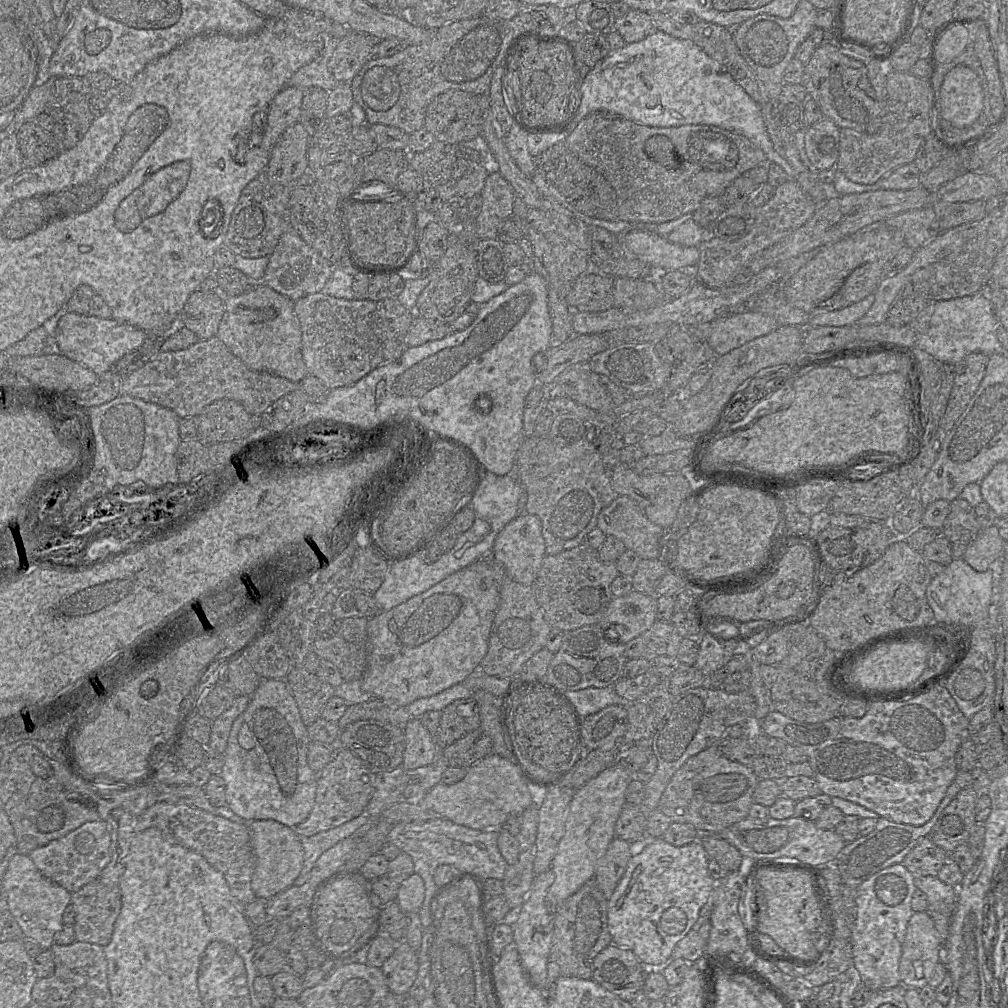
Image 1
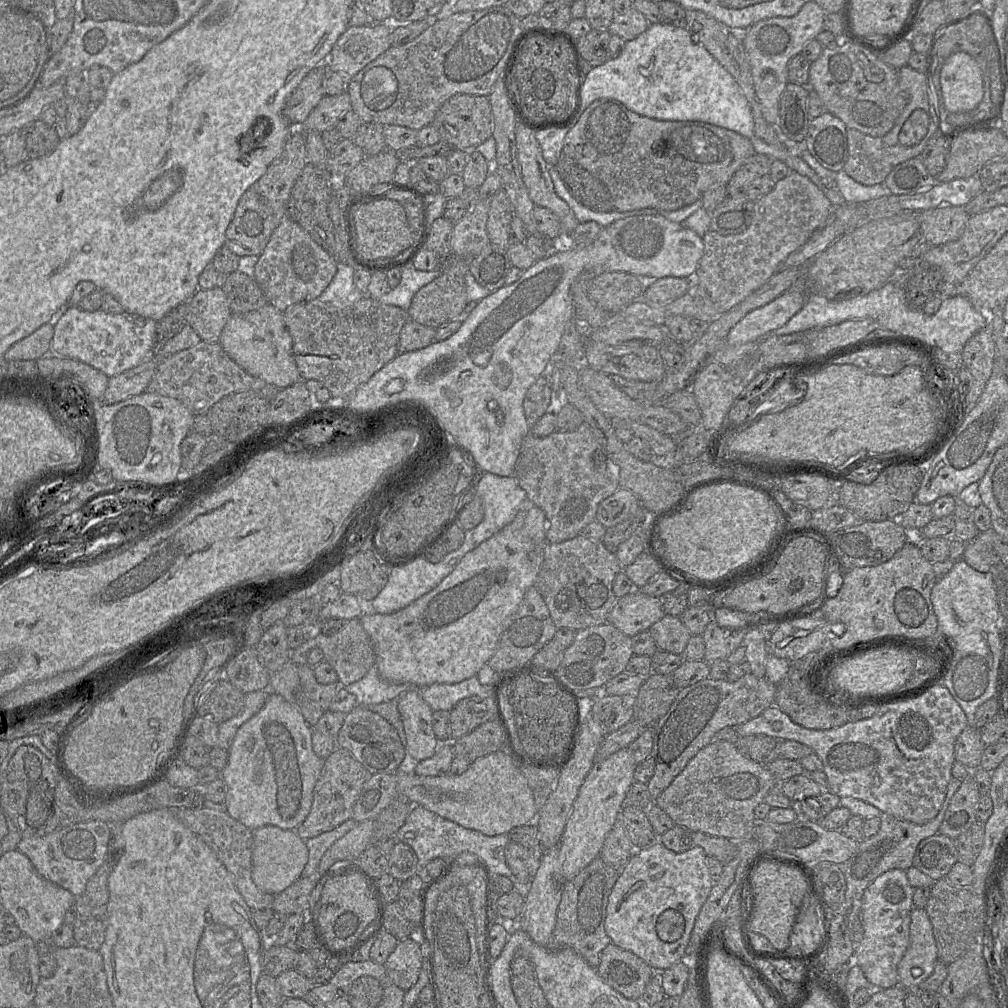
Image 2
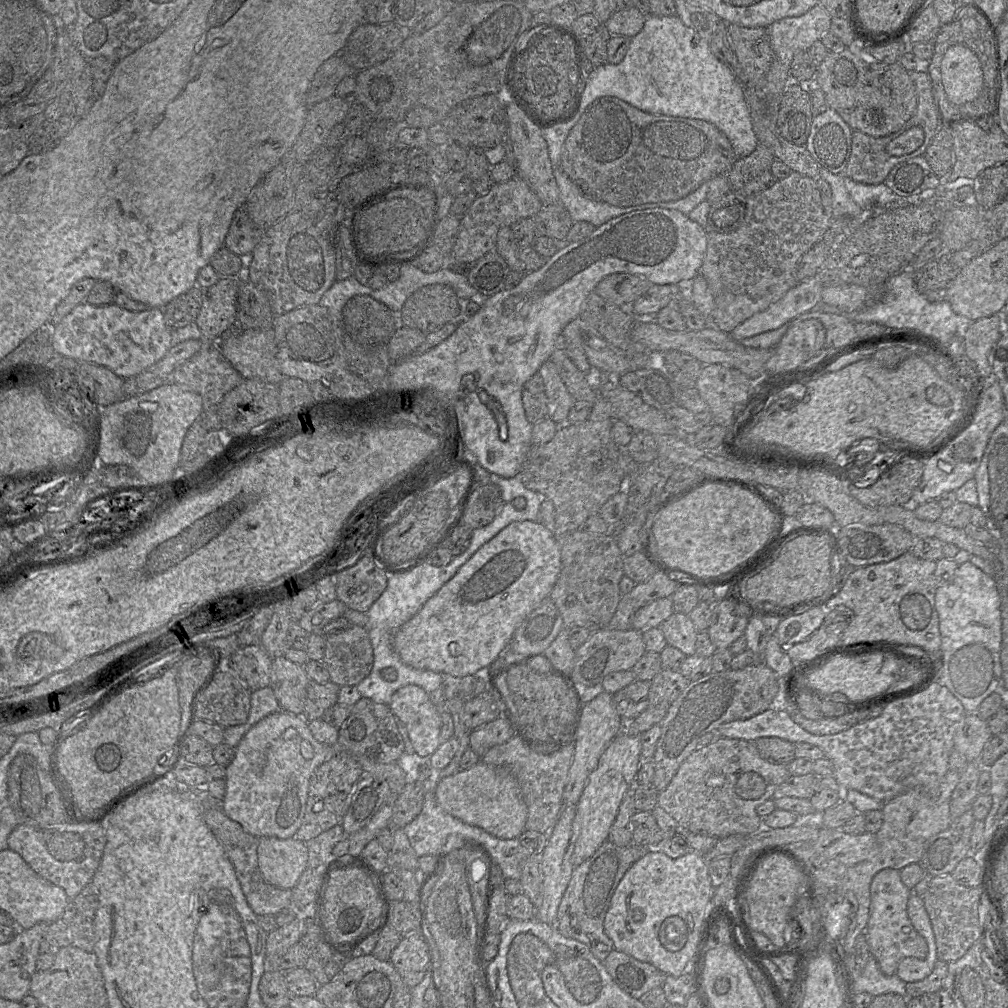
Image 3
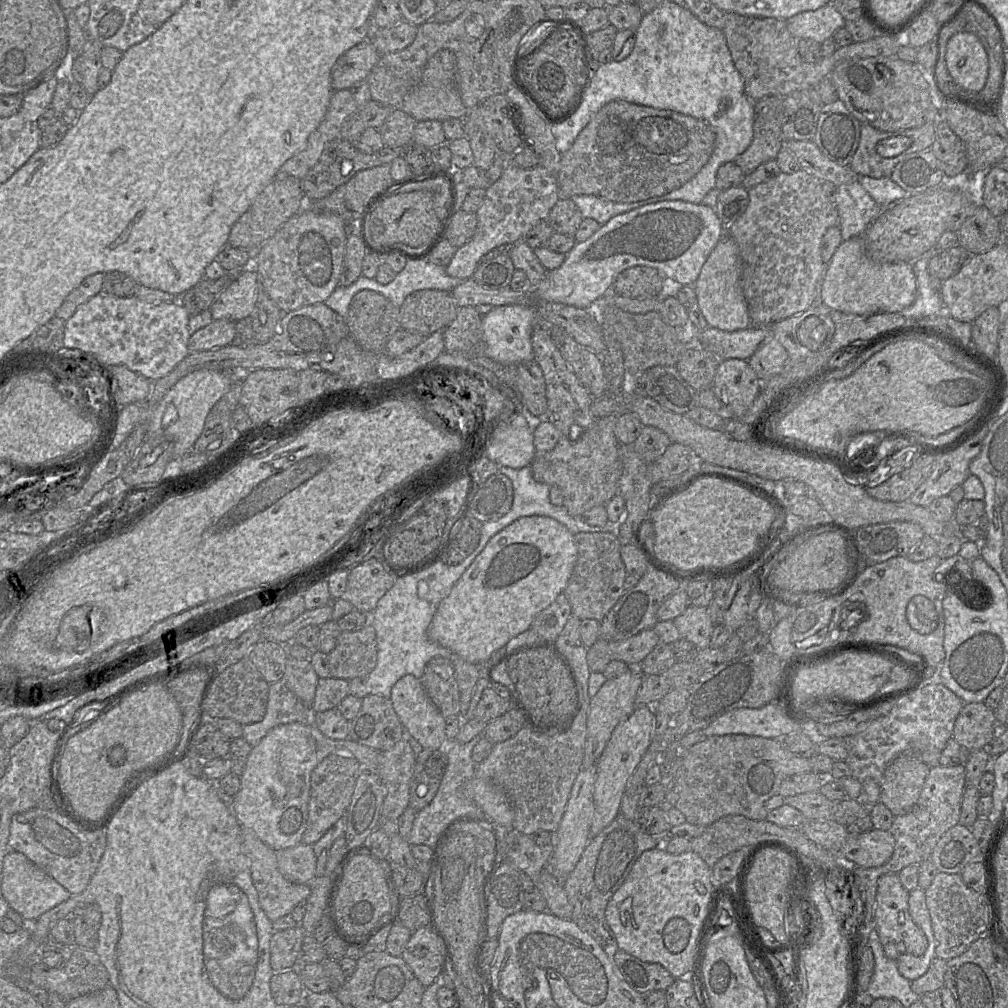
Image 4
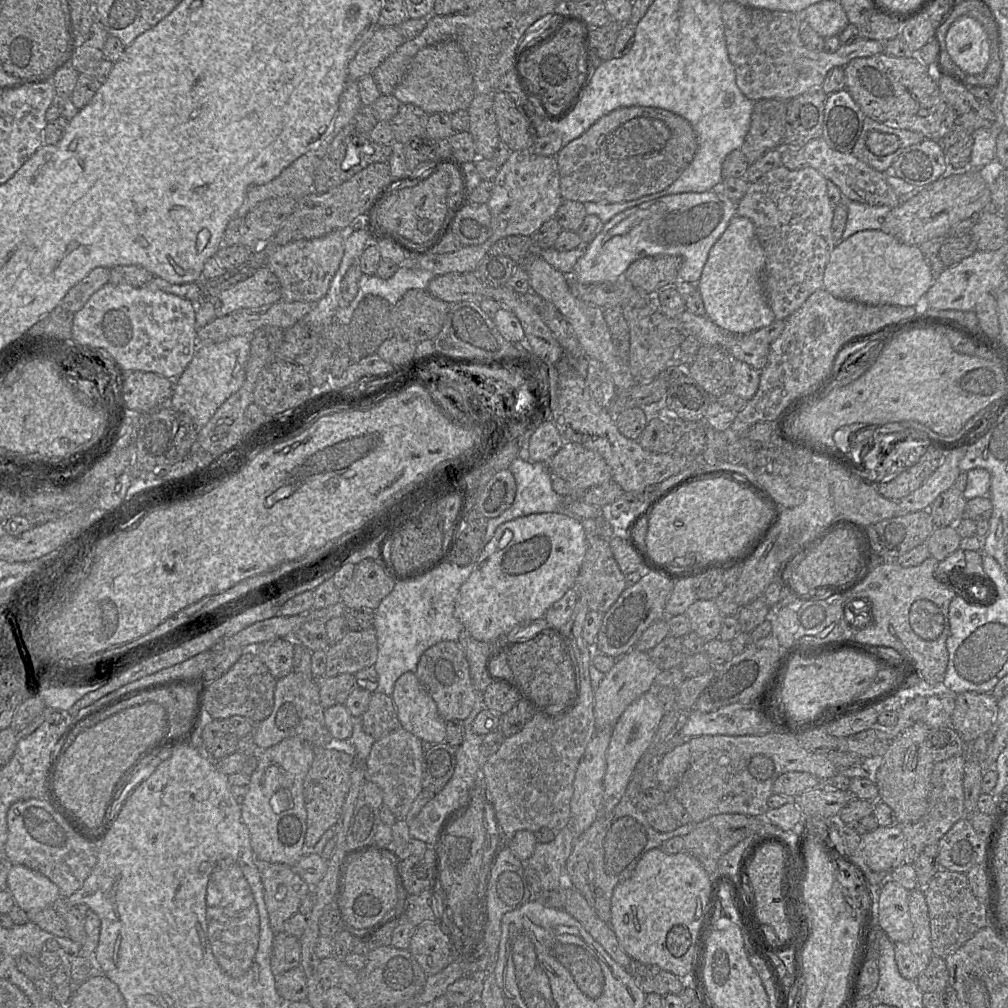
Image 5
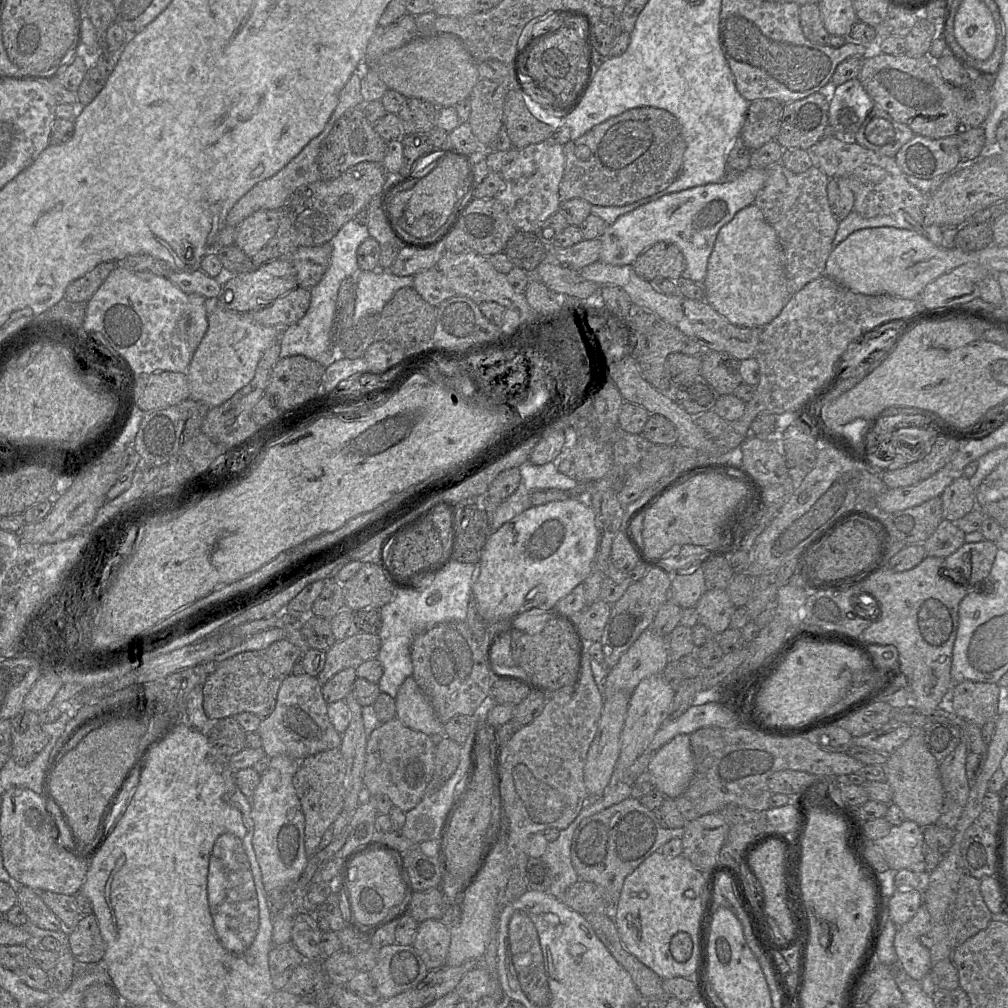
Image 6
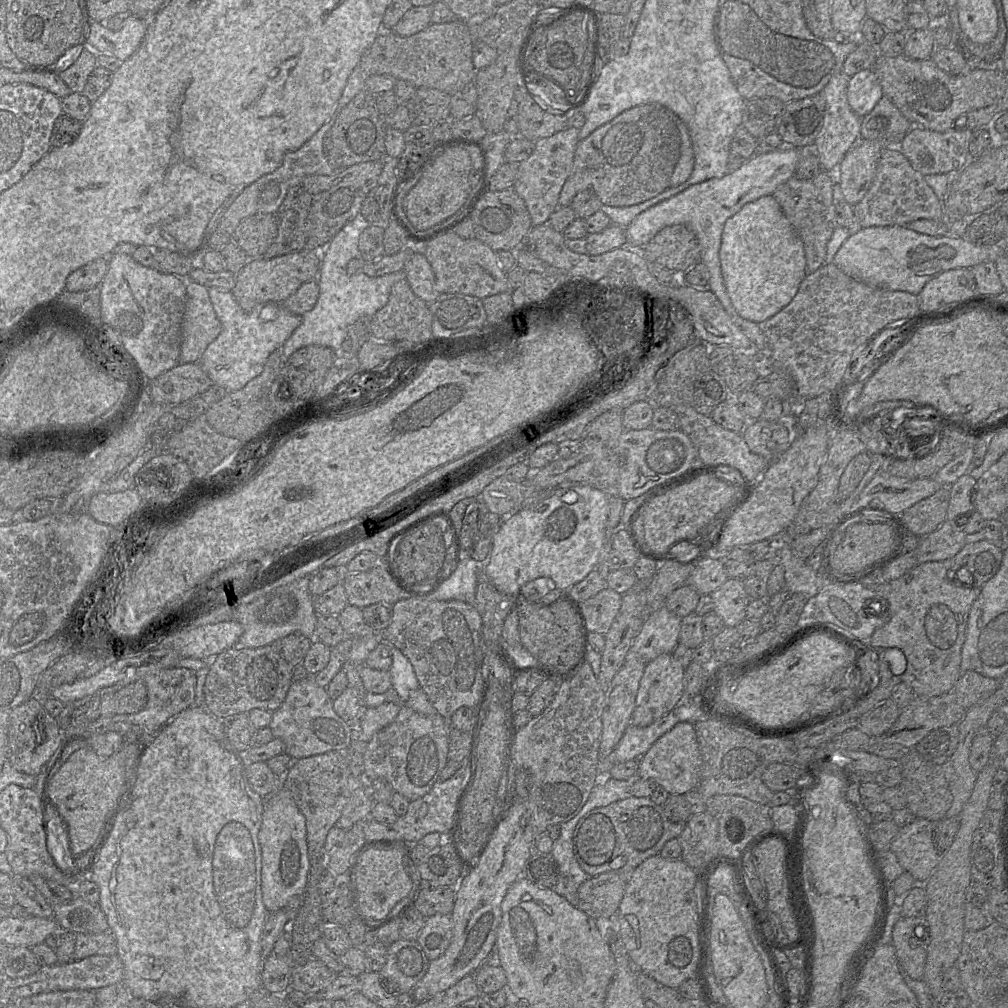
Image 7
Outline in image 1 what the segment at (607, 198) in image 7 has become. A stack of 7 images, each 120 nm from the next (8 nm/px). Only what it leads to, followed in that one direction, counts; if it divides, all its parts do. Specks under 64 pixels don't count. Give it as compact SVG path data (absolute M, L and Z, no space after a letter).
M598 110L582 119L565 144L611 184L618 198L619 219L630 223L660 224L692 213L703 199L722 196L736 178L759 164L767 163L765 153L747 137L717 126L646 126L607 110Z

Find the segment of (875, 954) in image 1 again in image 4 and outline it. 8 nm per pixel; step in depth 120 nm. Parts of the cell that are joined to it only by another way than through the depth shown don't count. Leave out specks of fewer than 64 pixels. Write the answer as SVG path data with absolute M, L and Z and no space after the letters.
M886 873L877 880L874 905L874 928L885 955L893 960L904 953L921 956L927 948L927 938L909 913L909 891L902 885L898 873Z

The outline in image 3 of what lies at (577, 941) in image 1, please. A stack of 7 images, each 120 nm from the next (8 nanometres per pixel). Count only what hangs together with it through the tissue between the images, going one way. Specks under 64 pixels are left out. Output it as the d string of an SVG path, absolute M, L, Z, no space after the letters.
M606 840L590 858L575 866L572 872L554 925L563 936L584 943L601 962L614 949L613 941L604 931L604 919L612 896L626 871L648 849L635 844L619 847Z

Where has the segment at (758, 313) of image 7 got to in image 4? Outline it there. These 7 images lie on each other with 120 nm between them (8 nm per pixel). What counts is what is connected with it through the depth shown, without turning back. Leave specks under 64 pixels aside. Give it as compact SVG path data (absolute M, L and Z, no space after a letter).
M723 234L703 264L694 289L698 304L708 326L736 331L752 326L748 304L741 287L742 261L738 245L728 234Z

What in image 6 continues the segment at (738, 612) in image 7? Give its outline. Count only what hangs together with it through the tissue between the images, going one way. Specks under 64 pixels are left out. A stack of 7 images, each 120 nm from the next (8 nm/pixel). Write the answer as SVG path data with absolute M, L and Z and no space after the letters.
M725 589L707 590L695 606L699 624L706 626L715 635L729 629L735 606Z

